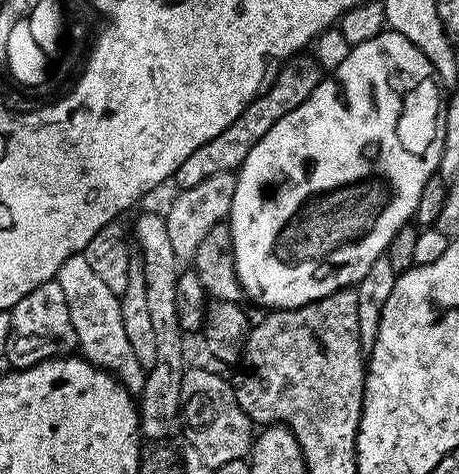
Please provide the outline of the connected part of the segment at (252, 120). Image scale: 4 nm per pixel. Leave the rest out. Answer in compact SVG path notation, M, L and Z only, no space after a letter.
M296 56L285 61L275 71L267 89L247 106L242 112L242 116L238 116L238 120L234 120L234 124L230 124L230 128L226 128L226 132L218 132L218 136L214 136L214 140L206 140L206 144L202 144L202 148L190 152L190 156L186 156L186 160L182 160L182 164L178 164L174 182L177 182L177 187L180 190L189 190L194 188L194 184L202 184L202 180L206 180L206 176L214 176L214 172L239 171L250 148L254 148L254 144L258 144L258 140L262 140L262 136L266 136L266 132L270 132L270 128L274 128L274 124L278 124L278 120L282 120L282 116L286 116L291 110L298 108L298 104L302 104L302 100L306 100L306 96L310 96L310 92L314 92L314 88L321 80L322 70L312 56L304 57Z

